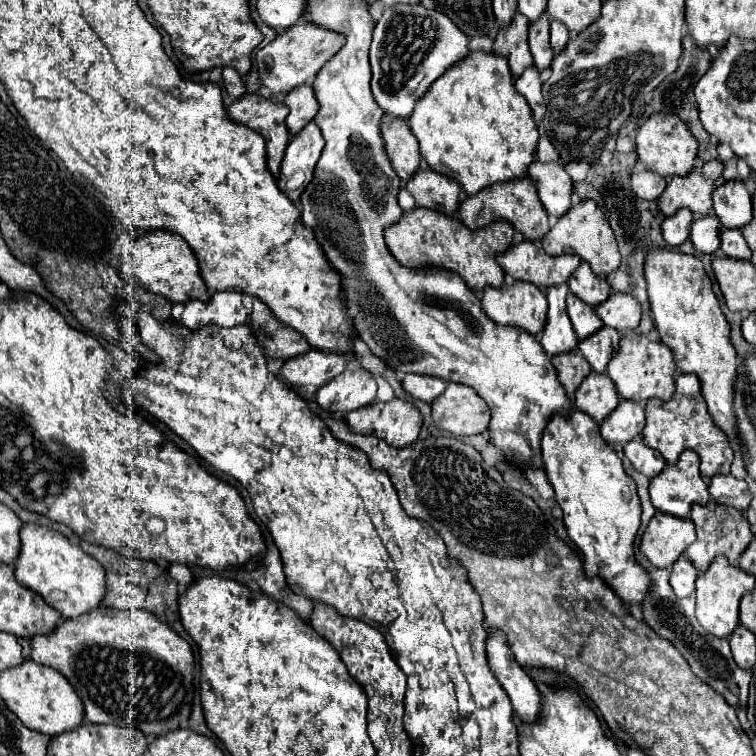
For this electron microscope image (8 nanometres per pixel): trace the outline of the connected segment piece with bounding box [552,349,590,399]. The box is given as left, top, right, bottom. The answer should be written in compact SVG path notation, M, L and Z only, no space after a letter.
M578 349L566 351L562 355L554 355L552 365L558 371L558 379L564 385L566 395L570 395L570 399L572 399L572 395L580 387L582 379L590 373L590 365L586 363L586 359L582 359L582 353Z

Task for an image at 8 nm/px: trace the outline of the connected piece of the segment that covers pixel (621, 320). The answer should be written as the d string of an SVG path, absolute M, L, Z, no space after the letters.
M612 293L604 303L596 307L604 325L622 329L636 329L640 323L640 303L630 293Z

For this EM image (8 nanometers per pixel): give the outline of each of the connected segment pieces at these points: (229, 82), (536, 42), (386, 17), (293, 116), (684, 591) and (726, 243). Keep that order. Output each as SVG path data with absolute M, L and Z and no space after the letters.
M224 67L224 71L222 71L222 79L224 79L224 87L226 87L226 91L228 91L232 97L242 97L242 95L246 93L246 87L244 87L242 77L240 77L238 71L234 71L232 67Z
M542 15L542 19L530 23L528 43L530 43L532 57L534 57L534 67L538 71L548 69L554 59L554 51L550 47L550 21L546 15Z
M394 5L384 11L374 27L370 47L372 93L380 109L392 117L408 119L414 103L448 67L468 53L466 35L444 15L424 5Z
M304 83L302 87L296 87L294 91L290 91L284 99L284 103L288 105L290 113L286 117L286 127L290 131L290 135L296 135L306 123L310 123L318 111L318 103L312 91L310 83Z
M682 555L670 573L670 585L678 597L688 597L694 593L694 581L698 577L698 569Z
M726 229L720 235L720 249L726 257L734 257L734 259L750 259L752 251L748 247L748 243L744 241L742 233L738 229Z

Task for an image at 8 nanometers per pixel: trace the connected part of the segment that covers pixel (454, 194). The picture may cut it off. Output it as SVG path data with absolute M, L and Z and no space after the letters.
M428 169L416 171L406 183L408 193L418 207L430 207L440 213L452 215L460 203L460 183L452 177Z

